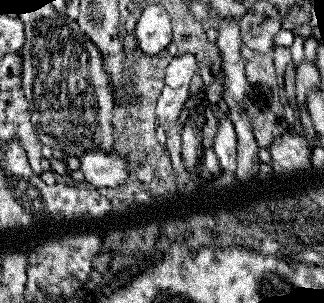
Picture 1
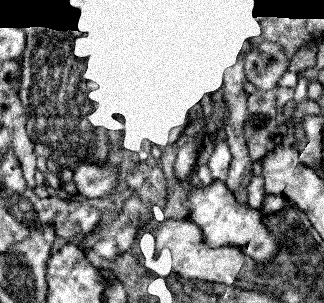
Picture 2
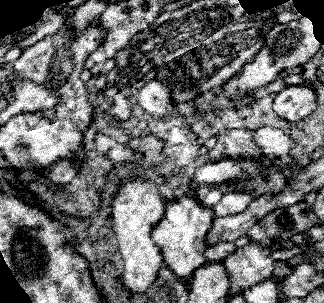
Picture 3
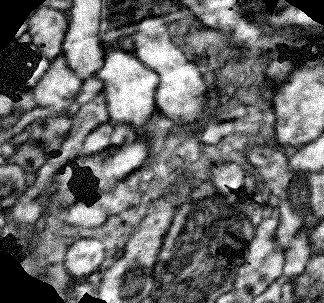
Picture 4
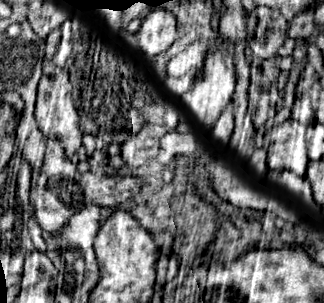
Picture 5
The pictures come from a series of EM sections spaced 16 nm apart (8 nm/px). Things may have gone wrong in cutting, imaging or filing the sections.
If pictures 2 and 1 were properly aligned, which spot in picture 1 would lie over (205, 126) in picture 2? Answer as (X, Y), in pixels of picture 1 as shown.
(205, 96)

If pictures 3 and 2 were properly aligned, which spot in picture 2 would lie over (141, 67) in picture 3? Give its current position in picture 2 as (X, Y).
(58, 139)

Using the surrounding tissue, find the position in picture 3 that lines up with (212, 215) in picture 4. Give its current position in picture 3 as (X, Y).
(184, 70)

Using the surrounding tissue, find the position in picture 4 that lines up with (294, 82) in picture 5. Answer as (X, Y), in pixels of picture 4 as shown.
(11, 129)

